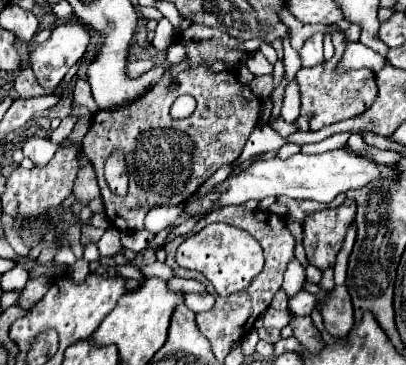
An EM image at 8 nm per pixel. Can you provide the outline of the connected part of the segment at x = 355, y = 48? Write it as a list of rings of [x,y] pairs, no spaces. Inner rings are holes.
[[[344,37],[344,43],[346,43],[346,49],[344,49],[342,59],[334,67],[336,73],[344,73],[350,69],[362,69],[362,67],[372,69],[374,73],[378,73],[378,69],[382,69],[384,57],[378,57],[378,53],[374,53],[360,41],[350,41]]]

